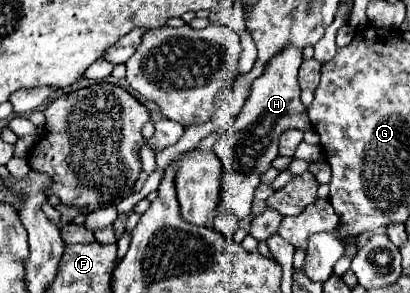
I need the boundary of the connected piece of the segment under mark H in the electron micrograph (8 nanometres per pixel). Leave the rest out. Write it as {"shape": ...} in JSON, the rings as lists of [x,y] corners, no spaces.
{"shape":[[[288,48],[276,54],[266,72],[252,84],[252,92],[234,126],[216,140],[214,152],[220,156],[224,174],[216,214],[230,212],[238,222],[248,218],[252,214],[254,192],[260,186],[260,178],[268,168],[272,168],[272,162],[278,156],[280,134],[284,134],[288,128],[310,128],[306,108],[300,102],[300,86],[296,78],[300,64],[302,52],[298,48]]]}

